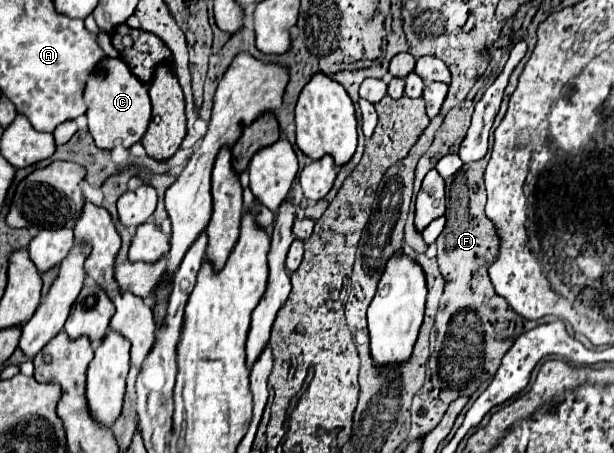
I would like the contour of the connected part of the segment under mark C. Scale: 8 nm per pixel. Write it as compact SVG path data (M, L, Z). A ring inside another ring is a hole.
M103 57L95 73L91 73L87 79L83 99L87 101L85 115L89 121L91 137L99 149L113 149L113 143L117 139L123 141L123 147L131 147L133 143L141 141L151 119L151 101L147 97L147 83L139 81L139 77L131 73L123 59Z

